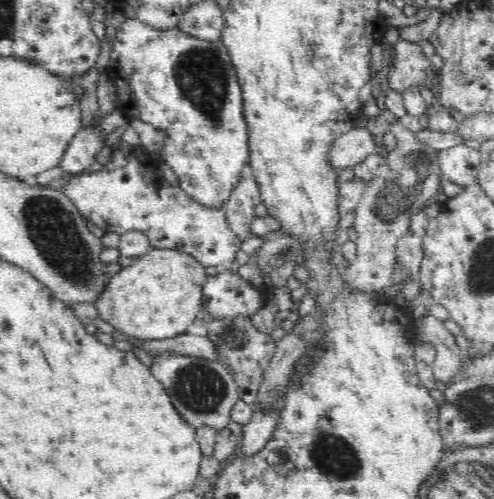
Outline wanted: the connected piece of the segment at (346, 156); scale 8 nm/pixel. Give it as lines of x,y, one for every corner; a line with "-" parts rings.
352,128
334,142
328,158
331,166
340,173
347,167
354,168
366,156
377,152
376,138
368,128

